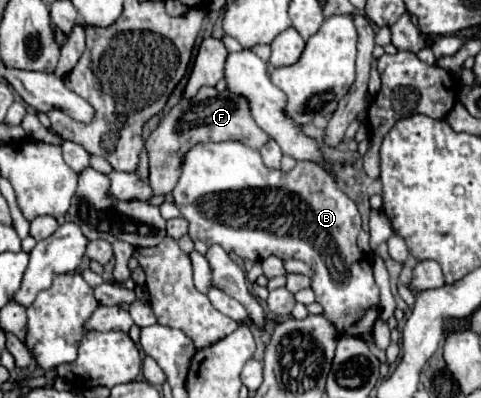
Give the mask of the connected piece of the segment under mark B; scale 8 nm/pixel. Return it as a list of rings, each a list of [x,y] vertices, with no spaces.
[[[236,141],[226,143],[200,143],[186,151],[182,159],[182,175],[172,191],[174,205],[188,221],[188,235],[192,241],[204,241],[206,245],[222,245],[228,253],[234,251],[242,259],[262,261],[270,255],[280,259],[300,259],[314,271],[312,289],[316,303],[322,305],[322,315],[336,327],[344,337],[358,337],[372,341],[374,323],[380,315],[380,289],[374,281],[372,263],[360,253],[356,235],[360,233],[360,213],[356,203],[344,195],[332,177],[312,161],[298,161],[292,171],[270,171],[262,165],[258,151],[238,145]]]

